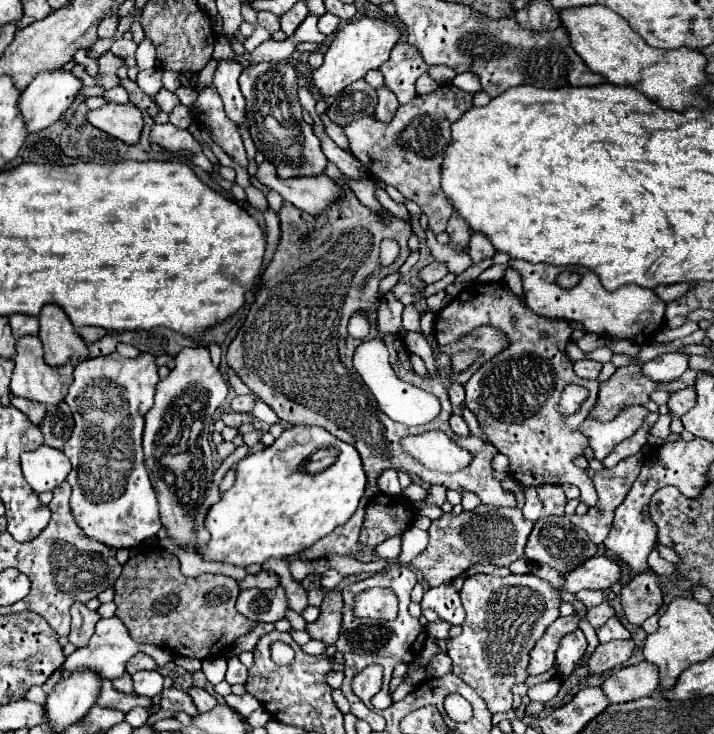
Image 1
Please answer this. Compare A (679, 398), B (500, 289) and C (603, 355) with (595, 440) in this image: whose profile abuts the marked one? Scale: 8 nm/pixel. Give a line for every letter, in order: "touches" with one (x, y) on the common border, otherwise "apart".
A: apart
B: touches (582, 432)
C: apart

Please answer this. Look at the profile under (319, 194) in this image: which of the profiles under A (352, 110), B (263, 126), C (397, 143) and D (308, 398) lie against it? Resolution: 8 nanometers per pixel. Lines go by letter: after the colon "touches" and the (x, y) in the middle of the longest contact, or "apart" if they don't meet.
A: apart
B: touches (293, 175)
C: apart
D: touches (321, 211)

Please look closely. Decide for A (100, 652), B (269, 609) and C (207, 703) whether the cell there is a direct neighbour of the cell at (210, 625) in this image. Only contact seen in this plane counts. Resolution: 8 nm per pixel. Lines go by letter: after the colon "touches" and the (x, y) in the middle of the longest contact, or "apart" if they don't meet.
A: touches (142, 643)
B: touches (240, 612)
C: apart

